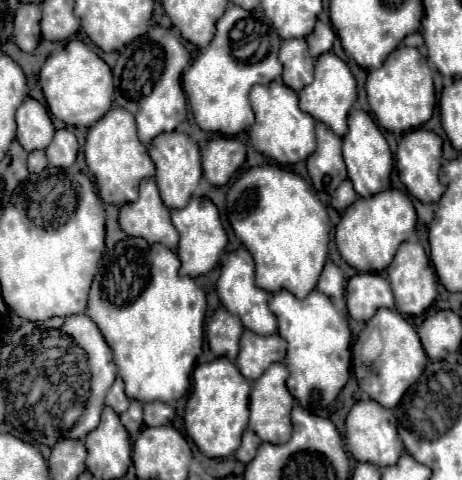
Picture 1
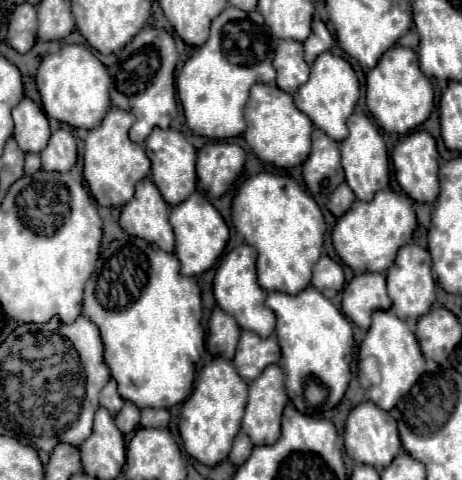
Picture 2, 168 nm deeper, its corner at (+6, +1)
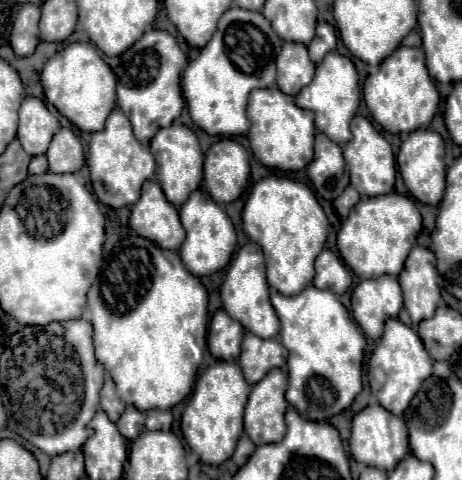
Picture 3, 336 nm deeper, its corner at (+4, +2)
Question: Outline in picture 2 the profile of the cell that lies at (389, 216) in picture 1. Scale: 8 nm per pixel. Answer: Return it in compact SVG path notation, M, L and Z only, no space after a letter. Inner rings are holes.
M378 191L372 201L354 201L352 207L338 217L334 231L332 231L332 245L338 253L338 257L354 271L376 271L384 273L390 267L390 261L394 261L394 253L398 247L406 245L412 237L412 231L416 229L416 215L414 209L404 197L396 197L392 191Z

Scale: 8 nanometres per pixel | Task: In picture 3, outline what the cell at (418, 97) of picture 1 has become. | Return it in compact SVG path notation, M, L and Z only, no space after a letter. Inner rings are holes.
M400 46L392 52L392 56L380 64L380 70L366 78L362 94L372 118L390 134L412 132L428 126L440 104L440 94L426 70L422 48Z

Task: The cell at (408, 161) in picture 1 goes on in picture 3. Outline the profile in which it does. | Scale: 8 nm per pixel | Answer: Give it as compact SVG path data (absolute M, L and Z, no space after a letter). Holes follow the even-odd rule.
M414 130L410 132L398 152L398 170L402 174L402 180L410 194L420 200L422 204L436 206L442 196L444 196L444 174L446 174L446 164L444 164L444 142L438 132L432 130Z

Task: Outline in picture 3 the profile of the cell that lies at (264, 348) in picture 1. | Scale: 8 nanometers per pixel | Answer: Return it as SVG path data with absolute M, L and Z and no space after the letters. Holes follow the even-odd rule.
M246 332L238 364L242 366L248 384L260 382L272 368L286 368L282 362L286 362L286 348L278 340L264 340Z

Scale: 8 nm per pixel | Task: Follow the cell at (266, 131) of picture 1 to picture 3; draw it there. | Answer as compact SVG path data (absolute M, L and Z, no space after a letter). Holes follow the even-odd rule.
M276 86L264 90L252 90L248 96L248 120L252 122L248 140L252 154L268 168L284 172L302 170L314 160L314 120L312 112L304 112L296 106L292 96L284 96Z

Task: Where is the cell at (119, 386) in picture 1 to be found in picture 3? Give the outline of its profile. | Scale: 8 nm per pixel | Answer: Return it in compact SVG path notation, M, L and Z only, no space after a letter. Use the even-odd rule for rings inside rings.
M106 376L104 388L102 388L102 392L100 392L100 408L108 414L108 418L110 418L112 422L116 422L116 420L120 418L120 414L124 412L124 402L118 398L116 388L114 388L110 376Z

